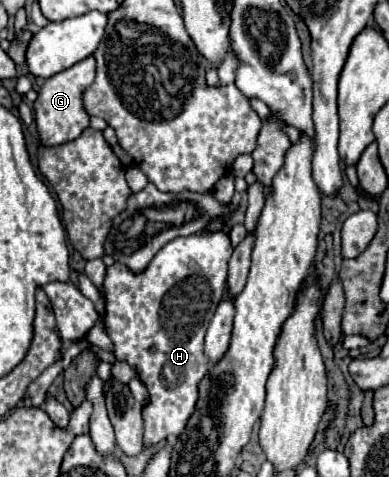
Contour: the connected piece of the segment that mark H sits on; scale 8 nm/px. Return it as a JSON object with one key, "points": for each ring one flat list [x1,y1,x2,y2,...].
{"points":[[225,231,215,233,199,233,189,237,177,237,167,243,149,263,149,267,133,275,125,265,115,263,107,269,105,277,105,325,107,333,115,345,115,357,119,361,127,361,145,383,151,399,143,407,145,419,145,445,157,445,163,439,177,437,191,411,195,411,195,403,199,399,199,381,209,371,209,361,203,355,203,337,209,327,209,321,223,297,225,281,227,281,227,261,233,253,233,245]]}

